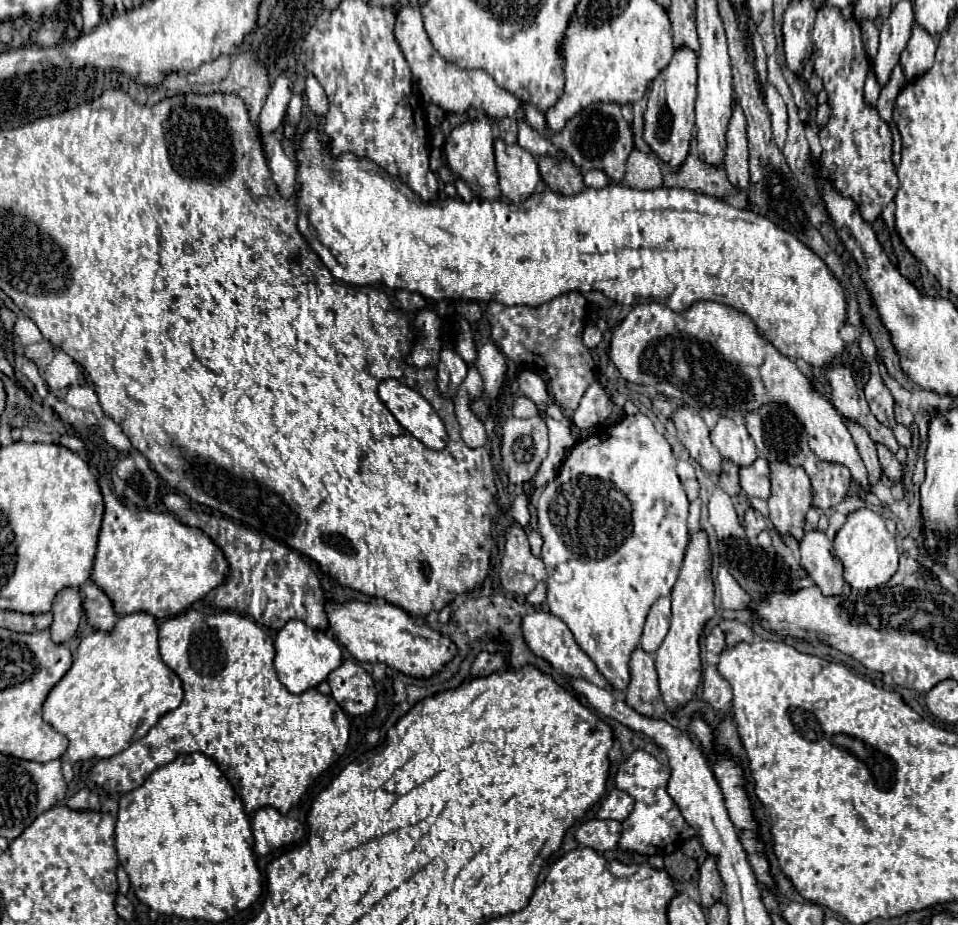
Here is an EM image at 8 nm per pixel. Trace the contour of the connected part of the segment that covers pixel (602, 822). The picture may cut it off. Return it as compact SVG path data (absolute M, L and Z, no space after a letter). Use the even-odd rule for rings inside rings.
M591 819L583 823L575 833L579 845L591 847L597 853L615 849L619 837L621 837L621 823L615 819Z

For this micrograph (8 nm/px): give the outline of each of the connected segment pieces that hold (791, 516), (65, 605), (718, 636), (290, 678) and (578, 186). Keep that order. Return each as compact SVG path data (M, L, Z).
M775 461L769 463L771 469L771 495L767 499L769 507L769 519L775 525L775 529L785 535L791 533L795 539L803 537L803 523L805 523L805 513L811 507L811 483L803 467L789 465L785 461Z
M69 587L69 589L63 589L61 593L57 593L51 613L53 613L53 623L49 625L51 639L55 643L67 643L75 635L79 621L83 617L79 589Z
M715 627L715 629L707 635L705 647L707 647L707 651L713 651L715 655L719 655L719 653L727 647L727 645L725 645L725 635L723 635L723 631L721 631L719 627Z
M289 621L275 637L275 669L279 681L291 693L303 693L305 689L317 687L327 675L341 665L341 647L325 631L307 627L303 621Z
M539 157L541 179L561 195L577 195L585 189L581 171L567 157Z

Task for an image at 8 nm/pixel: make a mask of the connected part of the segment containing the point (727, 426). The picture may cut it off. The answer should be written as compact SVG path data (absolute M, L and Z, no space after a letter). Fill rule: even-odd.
M719 417L711 429L711 441L719 453L735 465L751 465L757 459L755 443L743 423L735 423L729 417Z

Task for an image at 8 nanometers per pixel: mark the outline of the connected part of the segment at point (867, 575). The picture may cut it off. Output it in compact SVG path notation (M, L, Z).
M863 507L849 513L843 527L833 539L835 555L843 563L843 577L853 589L873 589L885 585L897 571L897 543L887 531L885 521L871 509Z

